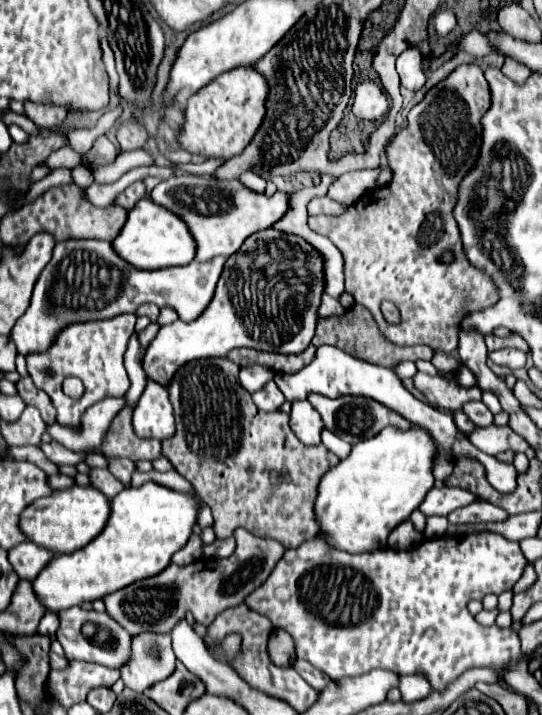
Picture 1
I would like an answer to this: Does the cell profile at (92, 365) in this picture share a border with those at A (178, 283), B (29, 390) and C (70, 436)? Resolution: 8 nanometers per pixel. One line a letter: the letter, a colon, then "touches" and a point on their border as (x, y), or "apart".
A: touches (77, 322)
B: touches (47, 395)
C: touches (85, 412)

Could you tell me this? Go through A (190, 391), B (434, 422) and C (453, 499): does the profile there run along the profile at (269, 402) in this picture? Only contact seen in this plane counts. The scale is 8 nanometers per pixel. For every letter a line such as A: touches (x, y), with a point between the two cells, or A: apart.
A: touches (258, 407)
B: touches (279, 389)
C: apart

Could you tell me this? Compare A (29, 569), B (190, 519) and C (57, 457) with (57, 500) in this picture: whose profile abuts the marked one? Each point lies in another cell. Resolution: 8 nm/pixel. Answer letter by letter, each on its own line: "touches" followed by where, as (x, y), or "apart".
A: touches (42, 546)
B: touches (93, 538)
C: apart

